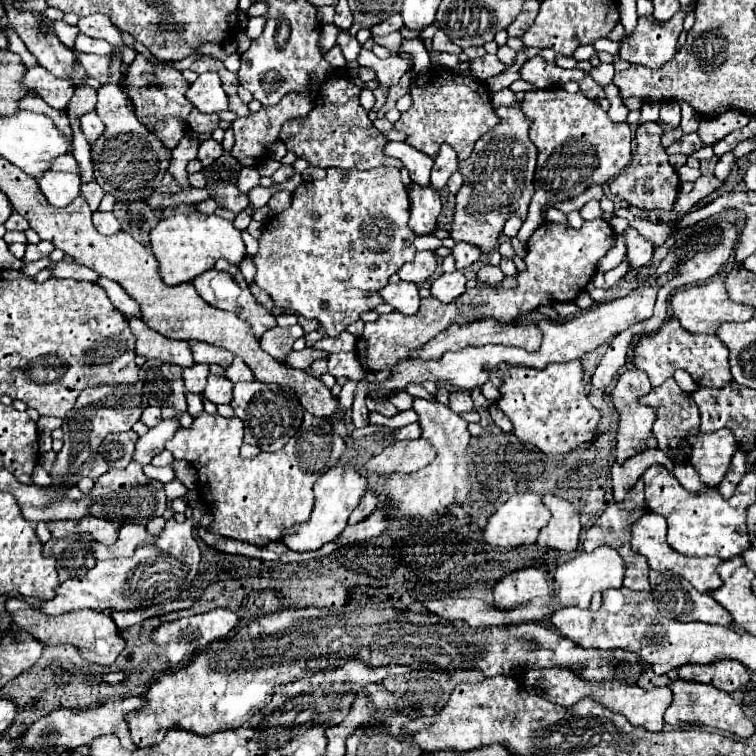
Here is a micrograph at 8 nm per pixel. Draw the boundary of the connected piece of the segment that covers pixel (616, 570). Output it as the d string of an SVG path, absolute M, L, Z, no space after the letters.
M600 546L594 552L580 552L576 558L560 564L554 574L554 598L558 606L578 606L588 608L590 598L596 592L604 592L608 588L620 588L626 574L626 564L622 556L612 546Z

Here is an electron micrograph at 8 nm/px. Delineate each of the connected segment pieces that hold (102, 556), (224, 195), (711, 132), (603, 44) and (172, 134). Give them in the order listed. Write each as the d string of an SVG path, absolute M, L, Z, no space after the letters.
M126 522L120 526L120 536L112 546L106 544L94 544L94 556L98 560L106 560L106 558L122 558L122 556L132 556L132 552L138 546L144 544L154 544L158 540L156 534L150 534L146 530L146 526L142 524L132 524Z
M224 152L220 158L216 158L216 162L202 170L206 176L206 190L210 192L210 198L218 202L220 208L226 208L234 214L248 208L250 204L248 196L242 194L236 186L240 170L240 162L236 162L230 152Z
M730 110L726 114L720 114L716 118L704 118L700 122L700 128L698 128L698 134L702 138L704 144L714 144L718 140L722 140L726 134L746 126L750 120L748 114L740 112L740 110Z
M600 38L600 40L594 42L594 48L596 48L598 52L604 50L604 52L610 52L610 54L618 54L620 42L614 42L614 40L608 40L608 38Z
M166 118L164 122L152 122L152 120L146 120L144 122L146 126L154 126L156 130L158 130L158 138L164 142L164 146L166 148L174 148L178 142L180 142L180 138L184 136L184 128L182 128L182 124L176 120L176 118Z

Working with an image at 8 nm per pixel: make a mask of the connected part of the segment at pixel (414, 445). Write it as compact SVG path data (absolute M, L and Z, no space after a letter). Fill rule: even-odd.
M422 438L418 440L400 440L386 446L380 454L370 456L366 460L364 470L376 474L392 474L392 472L416 472L430 464L434 458L434 450Z

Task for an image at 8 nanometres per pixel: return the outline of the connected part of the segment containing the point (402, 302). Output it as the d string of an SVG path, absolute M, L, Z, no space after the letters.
M398 282L398 284L388 284L382 288L380 298L388 302L394 310L402 314L416 314L420 308L420 296L418 296L418 286L410 282Z

